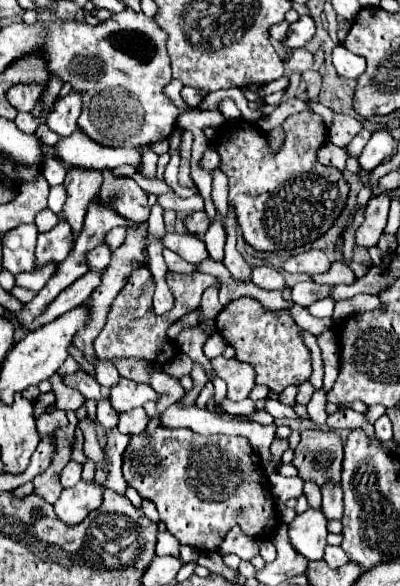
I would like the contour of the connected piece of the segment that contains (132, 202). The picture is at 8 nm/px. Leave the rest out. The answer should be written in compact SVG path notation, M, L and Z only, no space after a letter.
M109 169L103 171L103 185L97 201L99 205L115 209L115 213L131 223L143 223L149 219L147 193L131 177L117 177Z

